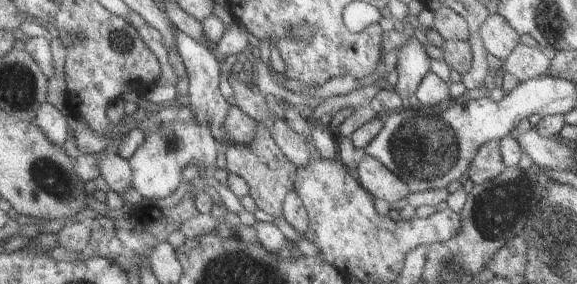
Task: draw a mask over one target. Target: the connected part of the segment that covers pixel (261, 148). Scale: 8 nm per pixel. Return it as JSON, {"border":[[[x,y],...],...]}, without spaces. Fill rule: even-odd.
{"border":[[[260,123],[257,136],[252,143],[233,144],[225,154],[228,172],[235,173],[246,180],[258,208],[275,217],[283,216],[285,201],[296,188],[299,168],[283,152],[271,129],[265,123]]]}

